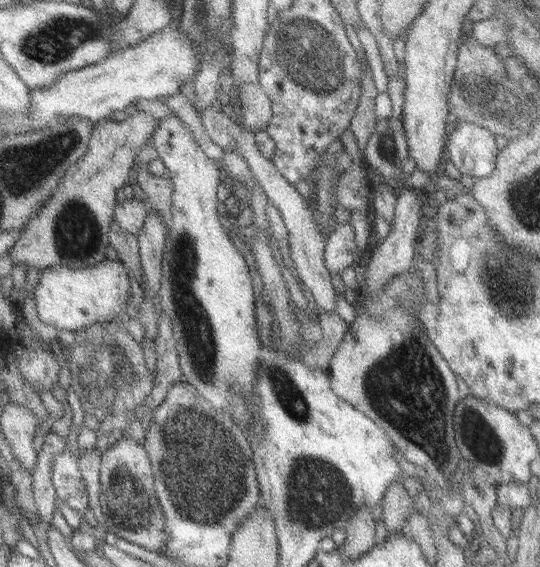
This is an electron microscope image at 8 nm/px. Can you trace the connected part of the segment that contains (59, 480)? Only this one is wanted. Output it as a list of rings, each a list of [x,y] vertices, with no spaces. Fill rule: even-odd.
[[[76,432],[70,434],[72,446],[68,444],[62,455],[52,459],[52,484],[57,498],[84,516],[89,507],[85,483],[78,469],[78,450],[76,450]]]

